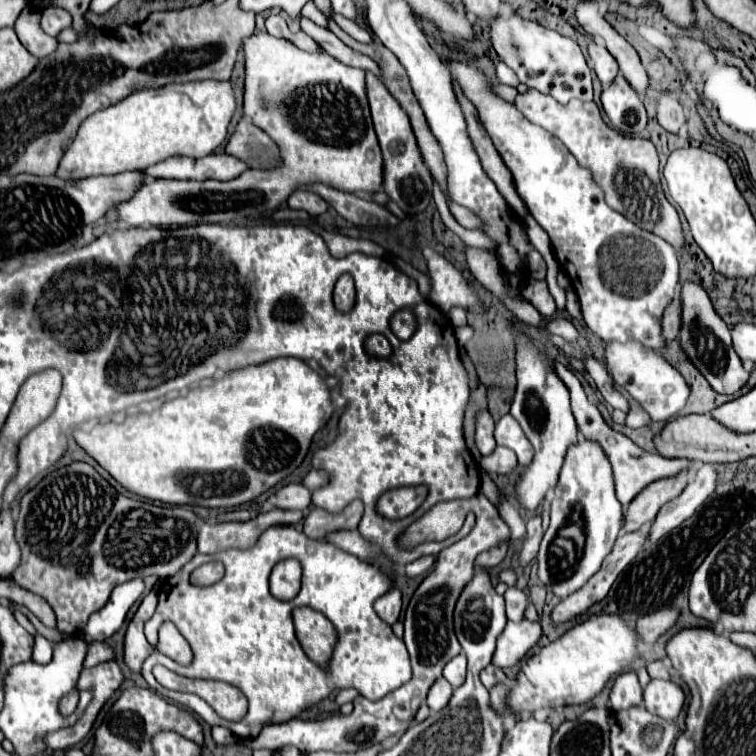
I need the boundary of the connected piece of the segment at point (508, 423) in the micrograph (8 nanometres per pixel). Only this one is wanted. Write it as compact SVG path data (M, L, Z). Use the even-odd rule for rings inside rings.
M502 416L496 424L494 438L496 438L496 444L516 452L520 466L526 466L528 460L532 458L532 448L528 444L528 438L524 438L524 432L520 430L520 424L516 422L516 418Z

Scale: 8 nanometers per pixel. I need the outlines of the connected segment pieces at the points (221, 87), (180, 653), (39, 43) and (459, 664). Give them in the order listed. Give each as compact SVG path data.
M198 80L168 84L156 90L138 90L82 122L56 174L60 178L78 180L98 174L142 170L172 156L208 156L226 140L234 112L236 98L230 82Z
M162 626L162 628L160 628L158 650L162 650L166 656L169 656L184 666L190 665L193 659L190 644L188 644L186 638L176 630L176 626Z
M24 8L24 12L20 14L20 18L16 20L16 34L20 38L20 42L26 46L26 50L32 52L32 56L36 58L46 58L50 54L56 52L58 48L58 40L44 34L40 30L40 12L32 10L32 8Z
M458 654L456 658L452 658L446 666L444 666L444 678L454 686L458 688L464 678L466 678L466 658L464 654Z

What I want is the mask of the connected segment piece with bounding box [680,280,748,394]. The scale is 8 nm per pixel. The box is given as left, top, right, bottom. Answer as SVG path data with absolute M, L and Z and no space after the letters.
M692 280L682 282L680 296L682 296L680 298L680 302L682 302L682 324L680 324L682 352L708 380L712 390L716 390L718 394L736 394L746 384L748 372L742 368L742 362L732 348L730 330L728 330L726 322L716 314L708 294L696 282L692 282Z

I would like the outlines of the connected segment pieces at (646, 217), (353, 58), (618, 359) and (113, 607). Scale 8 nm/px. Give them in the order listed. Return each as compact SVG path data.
M528 88L528 92L516 96L514 106L532 124L538 124L556 138L560 138L564 146L570 150L570 154L578 160L578 164L596 174L596 182L604 190L608 206L624 214L628 220L636 222L636 226L652 234L658 234L674 248L682 246L684 238L682 238L680 218L676 208L666 200L662 192L658 178L658 154L650 140L626 138L614 128L610 128L602 120L602 114L594 102L572 100L564 106L556 102L552 96Z
M307 18L300 19L300 28L304 30L308 36L312 36L312 38L320 44L320 48L322 48L324 52L328 52L330 56L334 56L334 58L340 60L342 64L352 66L352 68L360 68L360 70L366 70L366 72L372 72L376 78L382 78L380 66L378 66L372 58L368 58L368 56L352 50L352 48L346 46L340 38L336 38L330 30L324 30L324 28L312 24Z
M610 342L606 348L606 360L616 384L620 384L648 412L652 422L668 422L686 406L690 388L684 376L672 364L668 364L662 354L646 350L644 346L638 346L638 342Z
M130 580L124 584L118 584L108 600L108 604L94 612L84 628L84 640L86 642L94 642L94 640L106 640L110 638L114 632L118 632L118 628L124 624L128 610L132 608L132 604L144 594L144 582L142 580Z

